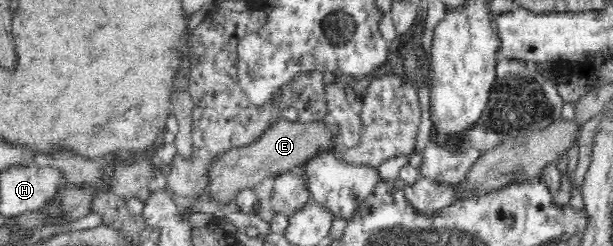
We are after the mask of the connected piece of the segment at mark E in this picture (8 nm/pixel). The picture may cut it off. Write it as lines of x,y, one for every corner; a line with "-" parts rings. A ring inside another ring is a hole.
280,120
276,124
272,124
262,138
258,138
256,142
252,142
244,148
232,148
230,152
218,156
213,162
211,167
211,172
209,173
212,186
210,186
210,193
212,193
212,198
216,200
221,199
224,202
232,201
237,192
242,189
247,189
248,187
255,187
257,184
264,182
265,180
270,180
272,177
280,175
286,170
294,167
303,167
312,160
316,154
320,152
328,152
328,150
341,148
340,139
340,128
336,126
335,123
326,123
324,120
320,121
308,121
307,123
302,123
300,120
290,122

